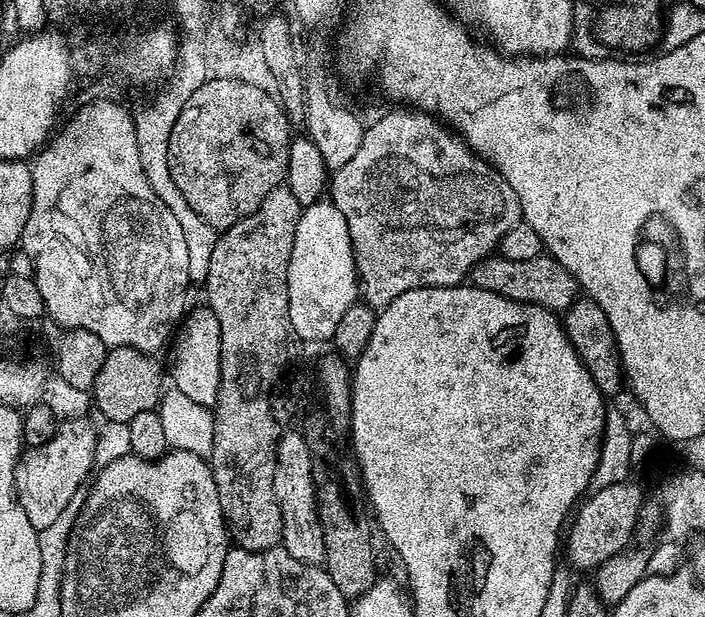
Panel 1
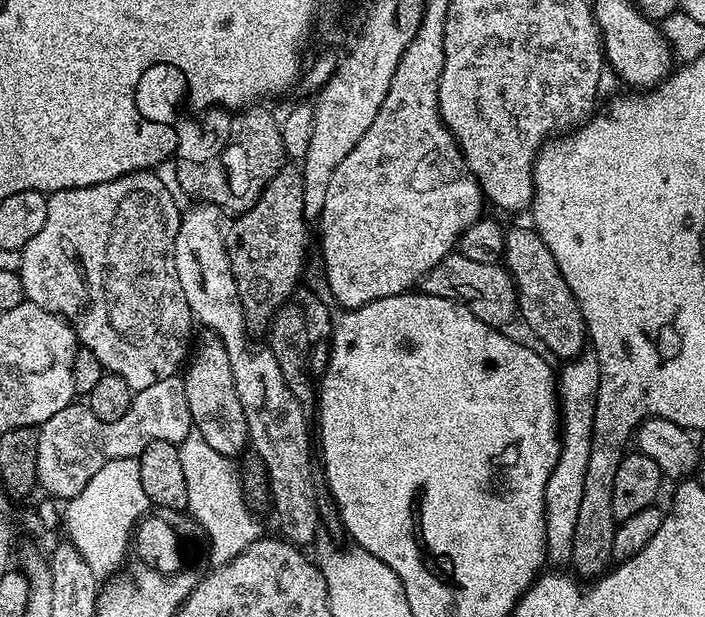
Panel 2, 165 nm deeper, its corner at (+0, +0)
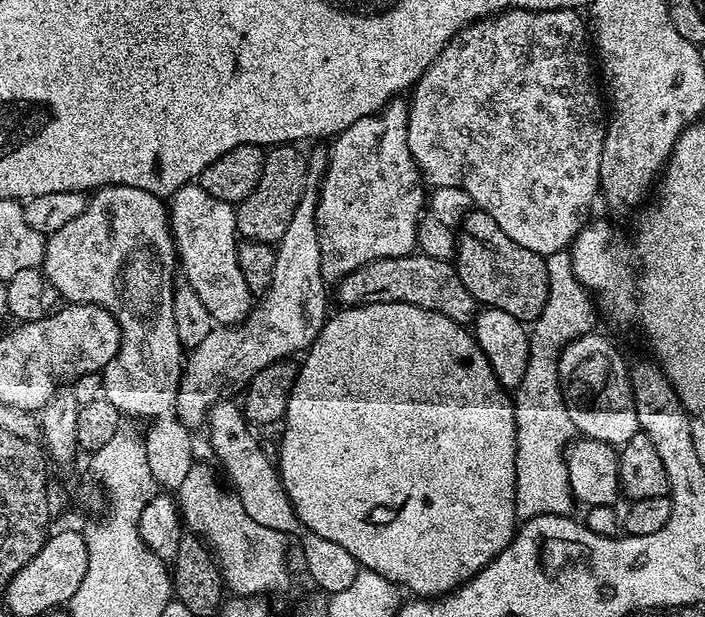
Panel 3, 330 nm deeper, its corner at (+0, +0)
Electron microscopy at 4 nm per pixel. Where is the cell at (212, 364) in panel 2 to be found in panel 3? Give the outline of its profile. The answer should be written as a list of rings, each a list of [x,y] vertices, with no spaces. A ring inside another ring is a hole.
[[[222,398],[209,408],[206,429],[212,450],[228,476],[232,491],[240,498],[240,503],[253,521],[283,533],[287,538],[298,536],[302,556],[313,582],[326,594],[346,590],[360,571],[359,564],[352,554],[328,538],[314,534],[297,518],[289,495],[285,492],[280,473],[275,463],[270,462],[261,444],[254,436],[243,409],[228,398]]]

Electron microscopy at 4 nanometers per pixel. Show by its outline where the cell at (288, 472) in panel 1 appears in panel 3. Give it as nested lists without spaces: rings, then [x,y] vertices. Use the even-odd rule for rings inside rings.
[[[193,182],[176,189],[170,198],[170,223],[179,267],[213,321],[220,326],[244,321],[254,307],[254,297],[239,269],[236,208],[214,198],[214,194],[206,194],[199,183]]]

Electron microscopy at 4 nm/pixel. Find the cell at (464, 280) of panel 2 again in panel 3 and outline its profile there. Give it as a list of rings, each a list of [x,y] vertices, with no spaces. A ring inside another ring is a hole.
[[[421,254],[369,260],[361,268],[355,268],[350,274],[346,274],[335,285],[334,296],[346,308],[378,302],[402,302],[410,306],[422,306],[426,310],[446,314],[446,318],[465,326],[475,321],[478,311],[478,301],[472,297],[470,290],[466,290],[466,286],[462,286],[455,263]]]

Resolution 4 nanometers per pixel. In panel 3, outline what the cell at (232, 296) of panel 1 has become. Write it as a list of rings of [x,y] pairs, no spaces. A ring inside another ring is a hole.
[[[291,144],[272,146],[265,151],[262,174],[258,178],[258,187],[236,208],[236,230],[245,241],[275,246],[280,243],[294,210],[304,193],[304,180],[308,176],[305,153]]]

